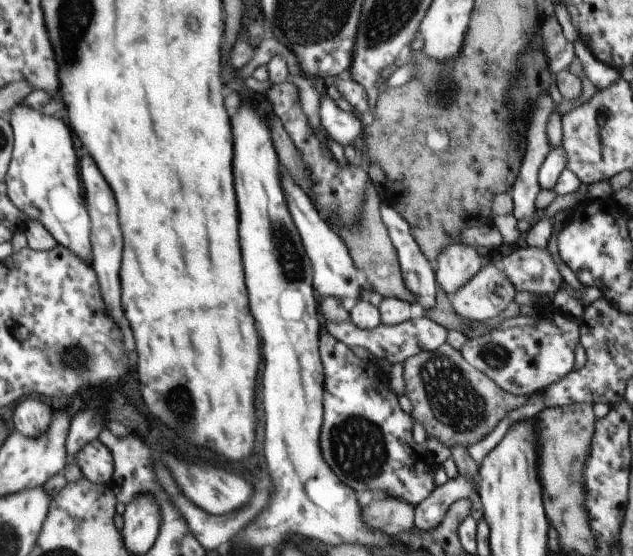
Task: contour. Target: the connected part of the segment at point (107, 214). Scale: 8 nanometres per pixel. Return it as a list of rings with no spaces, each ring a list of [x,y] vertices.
[[[86,153],[82,157],[82,181],[86,187],[86,201],[88,201],[88,211],[92,217],[92,243],[94,243],[94,257],[96,257],[94,267],[96,267],[96,273],[100,275],[100,283],[102,283],[102,291],[104,291],[104,301],[108,303],[108,311],[116,319],[116,323],[120,323],[126,317],[124,307],[122,307],[122,285],[120,285],[124,235],[122,235],[122,227],[120,227],[116,195],[114,195],[110,183],[106,181],[106,177],[102,175],[102,171],[98,171],[98,165],[94,165],[94,163],[96,161],[92,161],[90,153]]]

